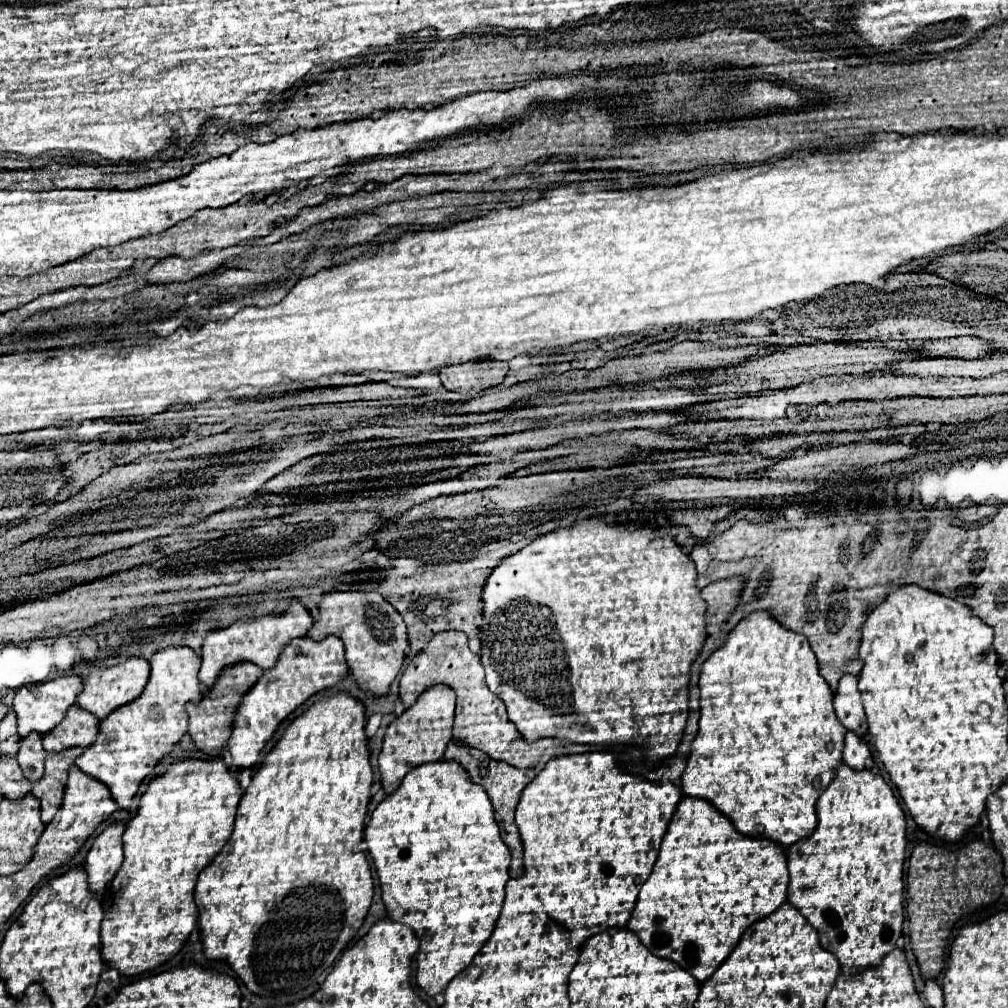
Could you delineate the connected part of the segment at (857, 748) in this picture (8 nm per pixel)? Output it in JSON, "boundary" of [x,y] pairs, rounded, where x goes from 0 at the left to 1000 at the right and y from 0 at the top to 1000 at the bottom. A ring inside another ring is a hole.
{"boundary":[[[840,726],[838,730],[838,744],[836,744],[836,756],[844,760],[846,764],[858,764],[858,756],[862,752],[862,740],[856,732]]]}

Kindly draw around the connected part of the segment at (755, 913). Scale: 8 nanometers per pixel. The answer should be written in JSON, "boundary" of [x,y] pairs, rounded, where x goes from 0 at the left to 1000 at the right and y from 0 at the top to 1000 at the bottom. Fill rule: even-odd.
{"boundary":[[[680,790],[670,804],[664,823],[656,835],[650,861],[634,885],[632,899],[622,921],[632,927],[646,946],[672,954],[672,958],[684,962],[691,974],[699,974],[729,942],[735,927],[747,915],[767,907],[767,903],[781,895],[781,877],[781,849],[773,837],[759,831],[731,827],[723,812],[715,810],[709,800],[695,792]]]}

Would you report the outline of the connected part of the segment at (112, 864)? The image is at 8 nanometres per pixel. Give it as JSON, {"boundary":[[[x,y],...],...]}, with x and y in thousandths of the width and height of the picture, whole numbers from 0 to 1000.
{"boundary":[[[110,817],[102,827],[94,831],[92,841],[84,853],[84,865],[88,873],[88,881],[92,887],[102,887],[108,879],[116,863],[122,855],[122,835],[120,829],[124,825],[122,817]]]}

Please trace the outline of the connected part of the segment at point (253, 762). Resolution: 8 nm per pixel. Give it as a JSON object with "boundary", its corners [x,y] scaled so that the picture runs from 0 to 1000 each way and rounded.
{"boundary":[[[324,631],[320,637],[313,637],[309,633],[289,635],[279,647],[275,661],[261,669],[261,673],[241,690],[233,706],[233,720],[227,732],[231,764],[253,762],[257,758],[261,740],[269,734],[277,718],[311,688],[336,679],[344,671],[344,667],[346,661],[342,657],[342,643],[334,631]]]}

